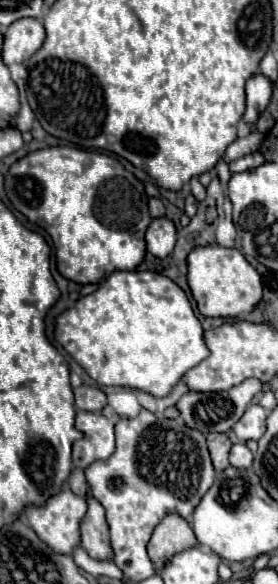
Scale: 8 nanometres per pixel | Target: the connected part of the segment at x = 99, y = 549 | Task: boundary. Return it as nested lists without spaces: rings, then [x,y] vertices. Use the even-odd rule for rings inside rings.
[[[85,496],[87,514],[81,518],[81,546],[91,558],[113,560],[113,548],[109,542],[109,528],[105,520],[105,510],[93,496]]]

